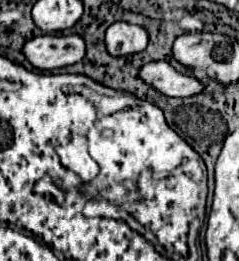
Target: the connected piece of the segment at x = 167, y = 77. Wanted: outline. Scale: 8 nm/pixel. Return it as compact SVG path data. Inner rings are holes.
M150 61L142 65L138 77L166 97L190 97L202 91L202 85L196 77L180 75L166 61Z

